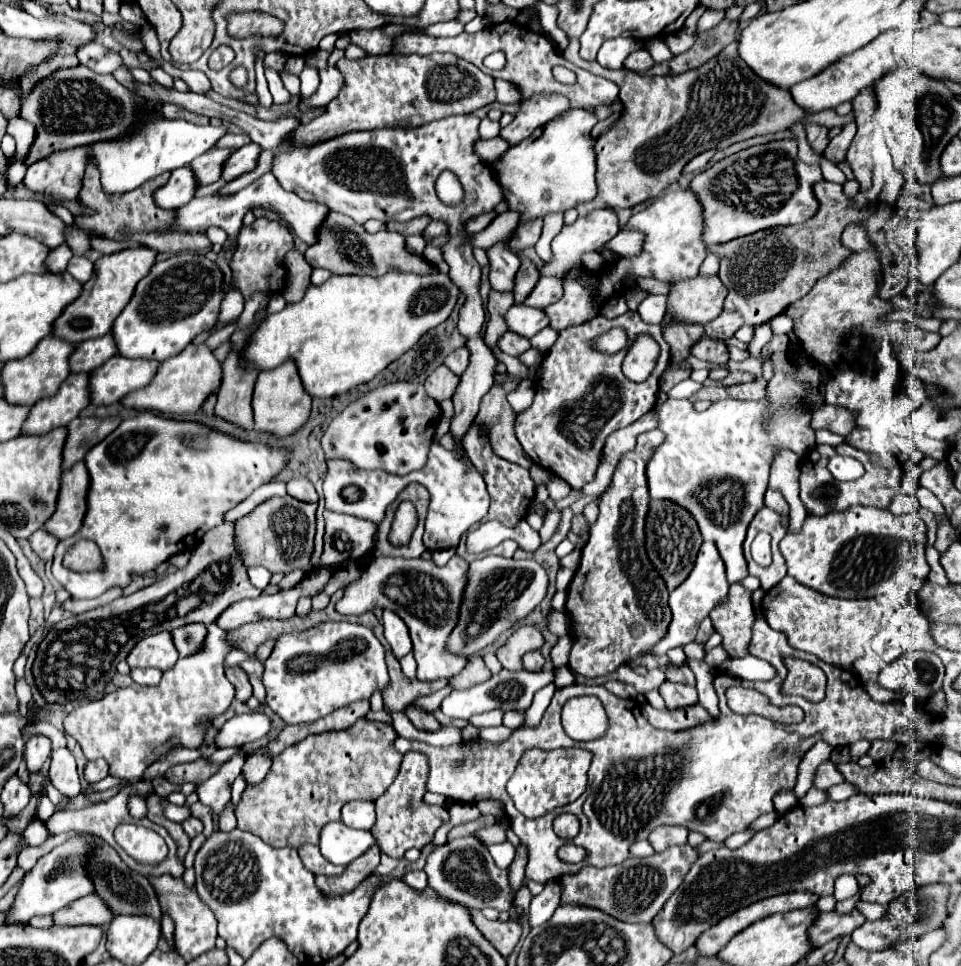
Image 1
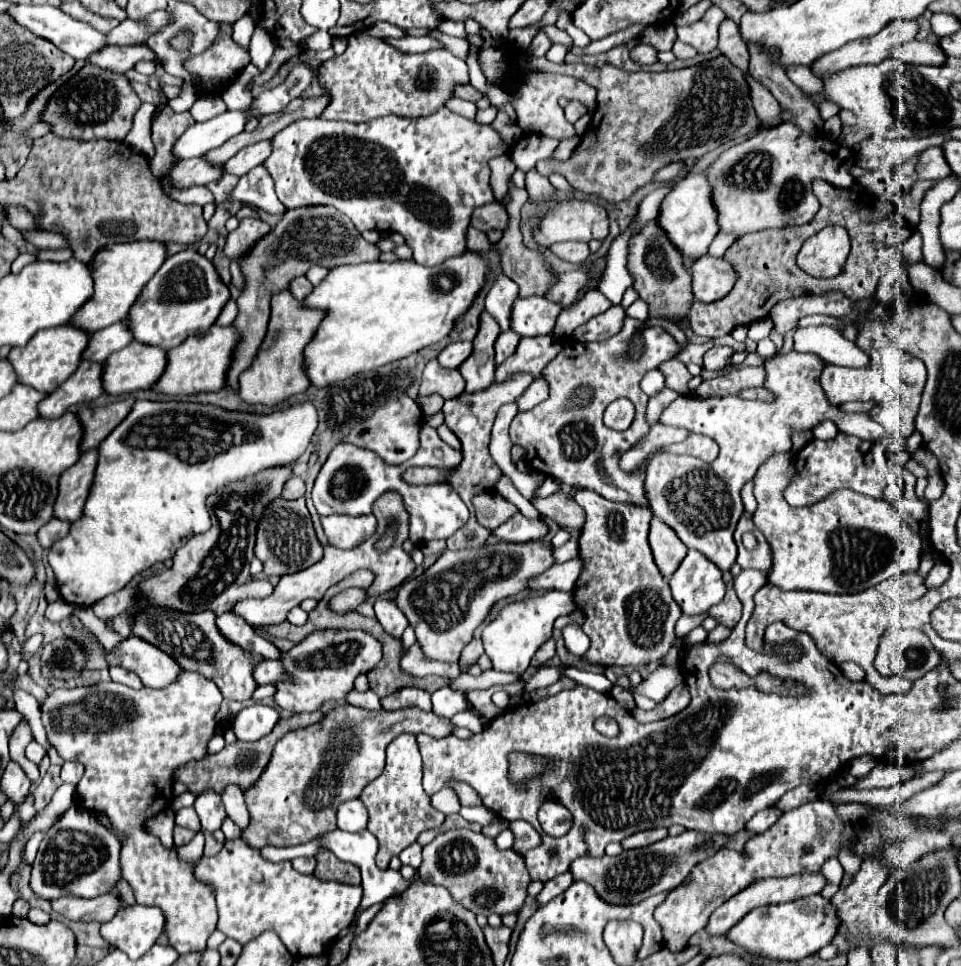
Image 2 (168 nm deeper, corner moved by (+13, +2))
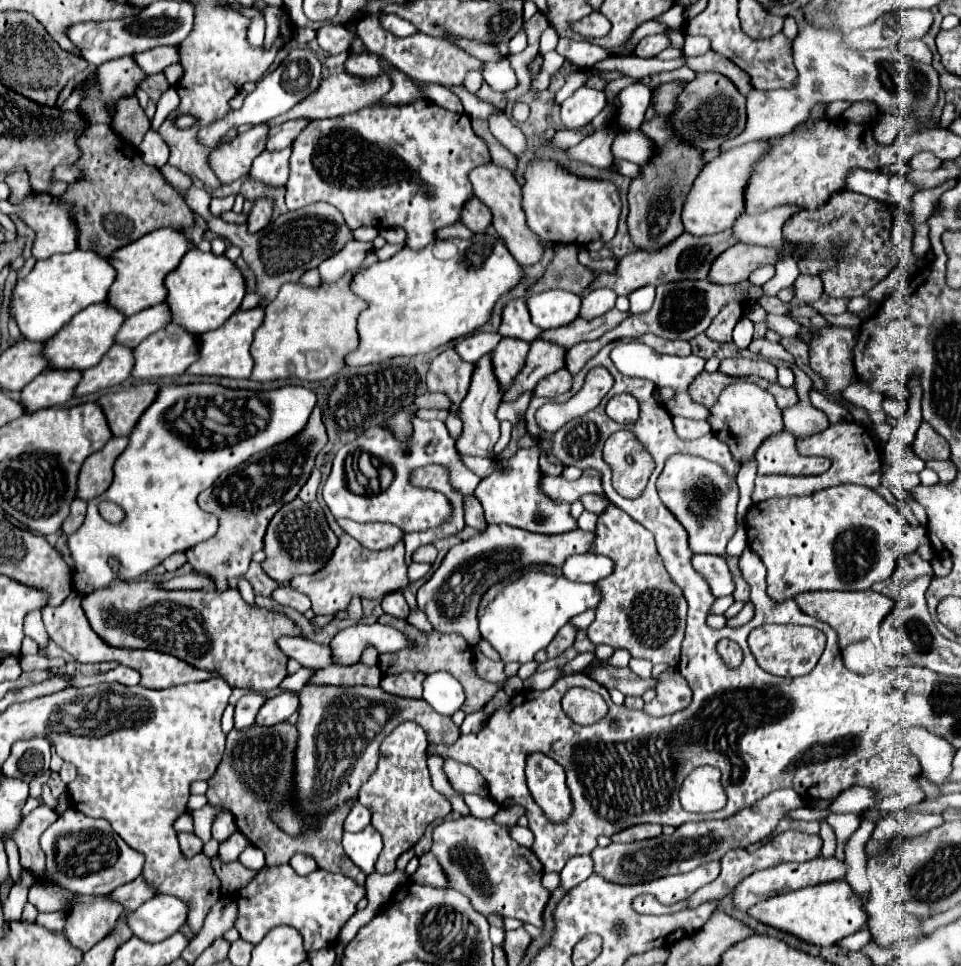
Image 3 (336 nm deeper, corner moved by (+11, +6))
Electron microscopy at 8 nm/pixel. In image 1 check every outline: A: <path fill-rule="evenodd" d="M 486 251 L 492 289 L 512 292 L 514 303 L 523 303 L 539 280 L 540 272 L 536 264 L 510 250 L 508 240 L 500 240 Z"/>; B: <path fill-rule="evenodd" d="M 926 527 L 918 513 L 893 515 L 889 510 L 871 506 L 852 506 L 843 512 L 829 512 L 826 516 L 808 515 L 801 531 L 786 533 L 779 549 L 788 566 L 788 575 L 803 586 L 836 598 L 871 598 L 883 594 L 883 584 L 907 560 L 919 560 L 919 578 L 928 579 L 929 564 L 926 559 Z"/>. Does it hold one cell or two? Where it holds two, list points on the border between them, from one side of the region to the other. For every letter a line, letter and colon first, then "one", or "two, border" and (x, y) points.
A: two, border (519, 256), (519, 266), (513, 278), (512, 291)
B: one

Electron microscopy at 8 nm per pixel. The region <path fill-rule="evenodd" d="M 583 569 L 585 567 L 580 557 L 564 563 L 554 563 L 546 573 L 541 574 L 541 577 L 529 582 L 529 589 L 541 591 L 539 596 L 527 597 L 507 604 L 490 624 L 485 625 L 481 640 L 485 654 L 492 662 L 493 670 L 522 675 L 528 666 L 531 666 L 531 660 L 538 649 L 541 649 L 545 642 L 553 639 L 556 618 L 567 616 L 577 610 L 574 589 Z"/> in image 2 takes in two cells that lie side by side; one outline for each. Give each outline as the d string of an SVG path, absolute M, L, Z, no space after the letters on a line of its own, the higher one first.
M580 557L564 563L554 563L541 577L529 582L529 589L541 592L553 589L573 591L583 569L585 567Z
M553 589L543 591L539 596L527 597L504 606L498 616L490 624L485 625L481 634L485 654L489 656L493 670L522 675L528 666L531 666L531 660L538 649L541 649L545 642L553 639L556 618L567 616L577 610L574 595L574 590Z

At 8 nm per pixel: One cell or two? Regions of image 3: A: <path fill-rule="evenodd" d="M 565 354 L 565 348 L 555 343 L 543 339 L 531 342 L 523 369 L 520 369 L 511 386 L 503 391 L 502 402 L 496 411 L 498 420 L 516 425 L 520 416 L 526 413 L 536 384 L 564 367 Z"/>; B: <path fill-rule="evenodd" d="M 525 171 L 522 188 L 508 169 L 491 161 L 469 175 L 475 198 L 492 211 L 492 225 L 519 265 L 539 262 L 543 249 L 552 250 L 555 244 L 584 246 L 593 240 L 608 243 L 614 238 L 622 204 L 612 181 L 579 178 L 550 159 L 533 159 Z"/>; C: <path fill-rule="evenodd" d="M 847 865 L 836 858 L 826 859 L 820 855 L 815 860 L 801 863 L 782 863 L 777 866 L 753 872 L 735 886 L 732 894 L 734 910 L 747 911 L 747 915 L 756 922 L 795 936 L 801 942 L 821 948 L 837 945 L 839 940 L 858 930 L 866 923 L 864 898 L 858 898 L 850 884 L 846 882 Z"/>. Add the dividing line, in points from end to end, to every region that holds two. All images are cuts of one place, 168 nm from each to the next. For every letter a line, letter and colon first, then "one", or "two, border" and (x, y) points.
A: two, border (531, 392), (524, 392), (516, 399), (502, 402)
B: two, border (521, 188), (520, 201), (527, 227), (544, 241), (549, 241), (554, 245)
C: two, border (844, 880), (823, 881), (793, 891), (774, 894), (758, 901), (746, 910)

